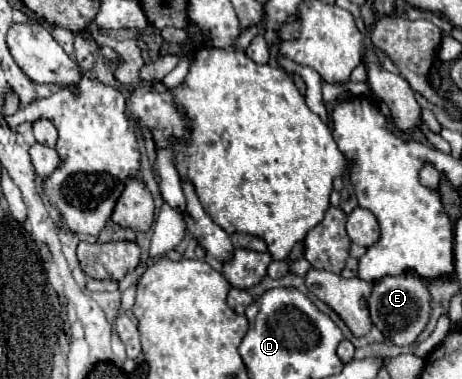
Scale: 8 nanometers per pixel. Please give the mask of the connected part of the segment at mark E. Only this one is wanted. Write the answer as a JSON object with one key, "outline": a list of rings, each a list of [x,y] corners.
{"outline":[[[411,272],[399,276],[383,276],[373,284],[373,290],[367,298],[369,316],[373,326],[395,346],[411,346],[419,334],[425,330],[431,316],[431,294],[427,284]]]}

